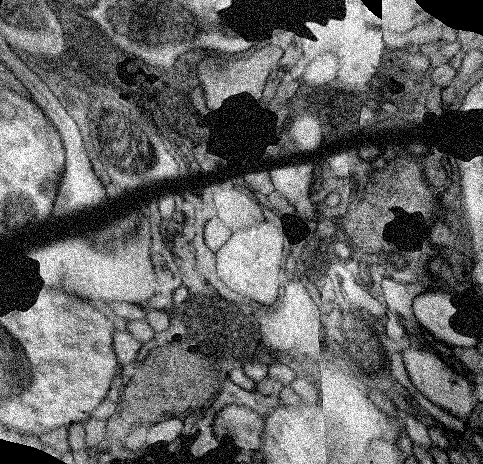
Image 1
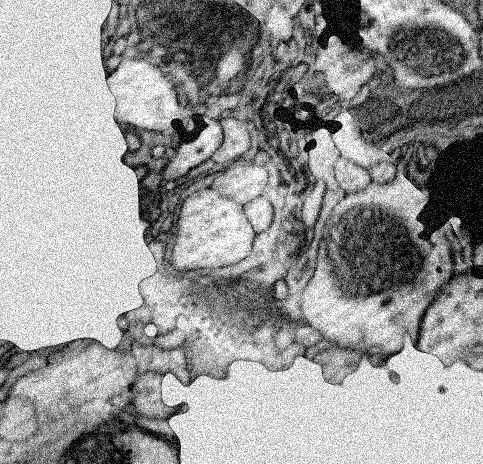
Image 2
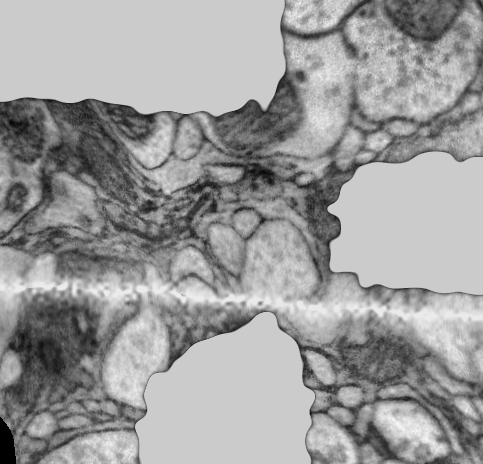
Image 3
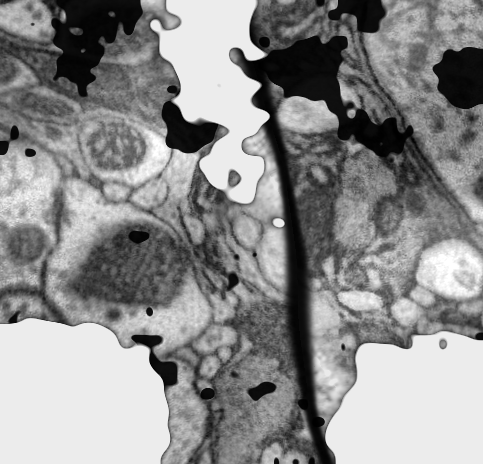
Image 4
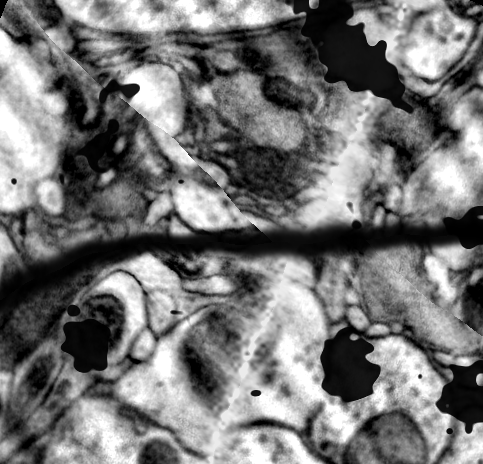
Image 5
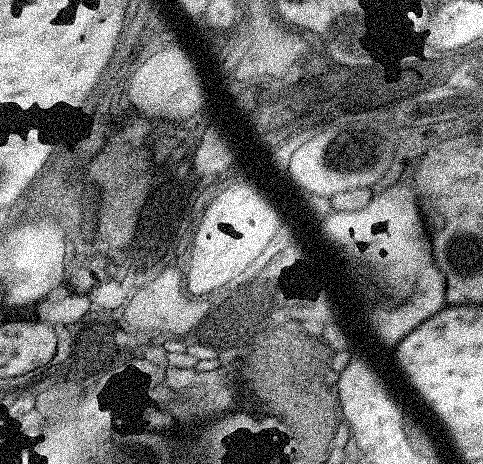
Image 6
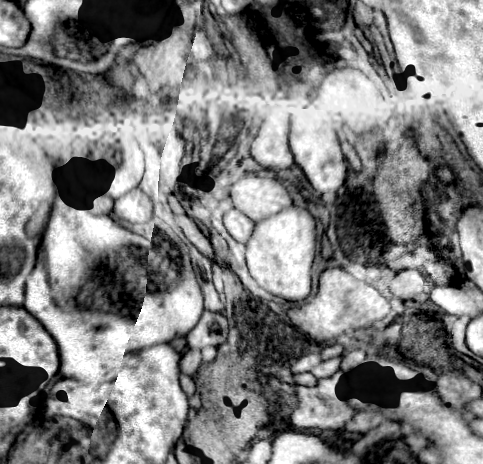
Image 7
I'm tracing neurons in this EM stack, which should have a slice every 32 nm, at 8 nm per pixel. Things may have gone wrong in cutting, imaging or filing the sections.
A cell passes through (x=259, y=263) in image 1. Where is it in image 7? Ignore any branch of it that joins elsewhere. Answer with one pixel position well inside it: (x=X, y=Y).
(x=279, y=256)

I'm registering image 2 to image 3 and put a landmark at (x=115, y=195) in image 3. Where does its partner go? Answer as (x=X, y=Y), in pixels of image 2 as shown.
(x=310, y=77)

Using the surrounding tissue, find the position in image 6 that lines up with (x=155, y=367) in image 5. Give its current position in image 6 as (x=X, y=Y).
(x=367, y=217)

